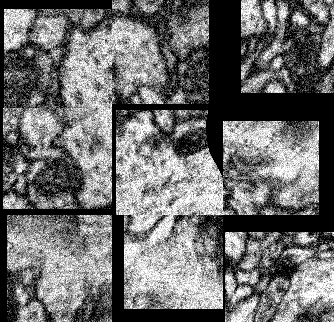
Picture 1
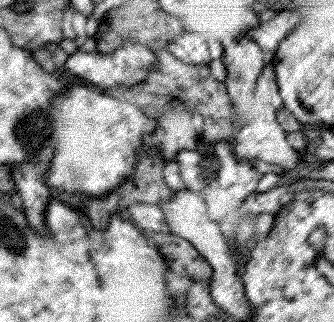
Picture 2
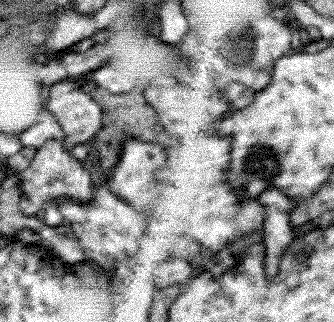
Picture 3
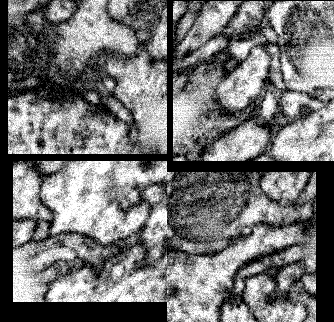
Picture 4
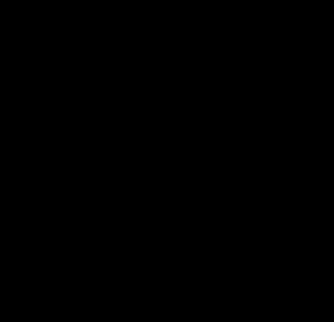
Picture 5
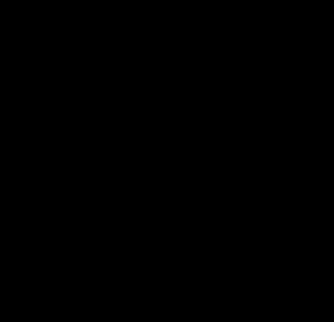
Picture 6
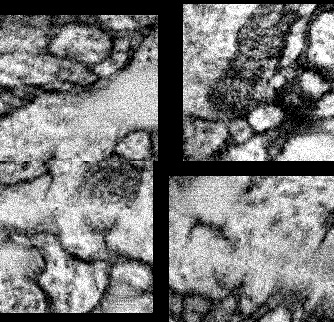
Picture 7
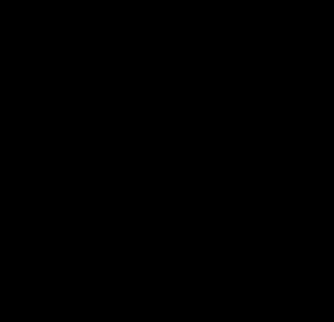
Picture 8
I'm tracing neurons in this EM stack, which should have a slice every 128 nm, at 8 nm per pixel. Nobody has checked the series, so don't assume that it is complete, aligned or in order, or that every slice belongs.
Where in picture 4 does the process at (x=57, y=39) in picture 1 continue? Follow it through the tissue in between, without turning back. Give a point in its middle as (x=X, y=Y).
(x=38, y=263)

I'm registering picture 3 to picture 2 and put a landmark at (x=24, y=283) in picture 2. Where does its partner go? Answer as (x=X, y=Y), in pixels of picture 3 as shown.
(x=312, y=303)

